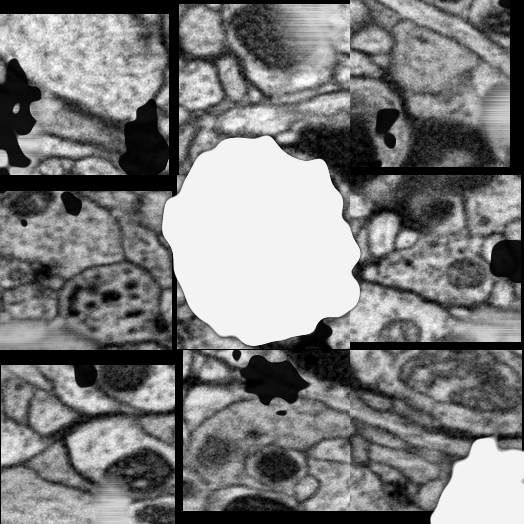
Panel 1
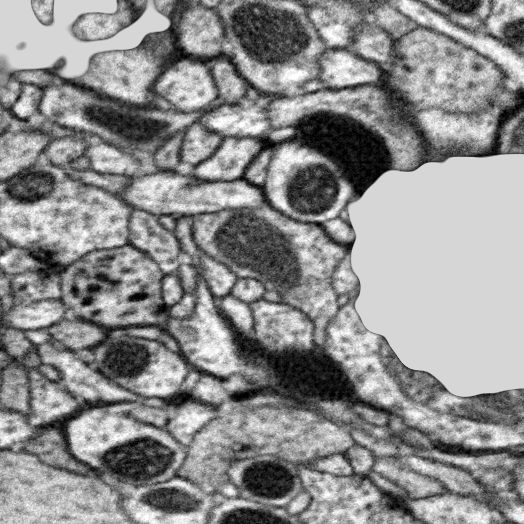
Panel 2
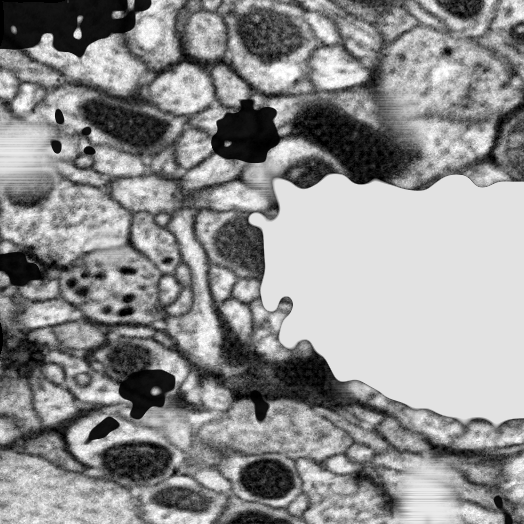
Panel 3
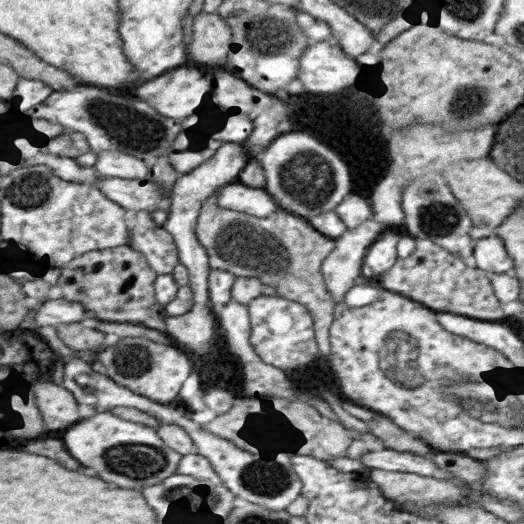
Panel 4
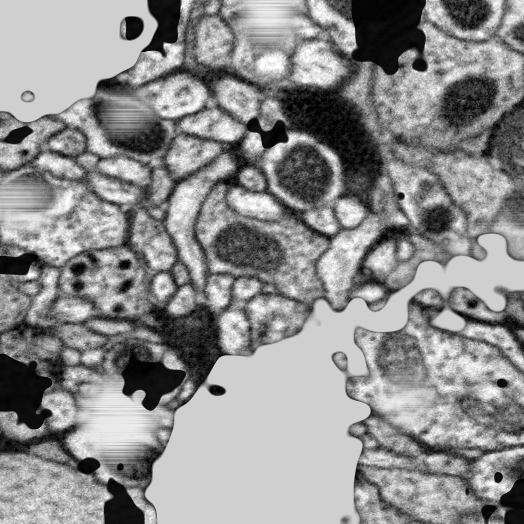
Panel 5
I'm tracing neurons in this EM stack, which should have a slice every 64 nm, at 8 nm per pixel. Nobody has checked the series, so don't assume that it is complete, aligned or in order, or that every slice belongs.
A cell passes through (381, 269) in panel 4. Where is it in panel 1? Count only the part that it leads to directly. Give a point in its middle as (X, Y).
(383, 231)

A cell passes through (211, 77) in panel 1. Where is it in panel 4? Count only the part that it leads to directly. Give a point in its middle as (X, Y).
(183, 92)

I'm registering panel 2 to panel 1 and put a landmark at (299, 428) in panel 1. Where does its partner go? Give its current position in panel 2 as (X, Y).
(291, 442)

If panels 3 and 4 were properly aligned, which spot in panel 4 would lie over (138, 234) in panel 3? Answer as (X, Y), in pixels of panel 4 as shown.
(138, 234)

